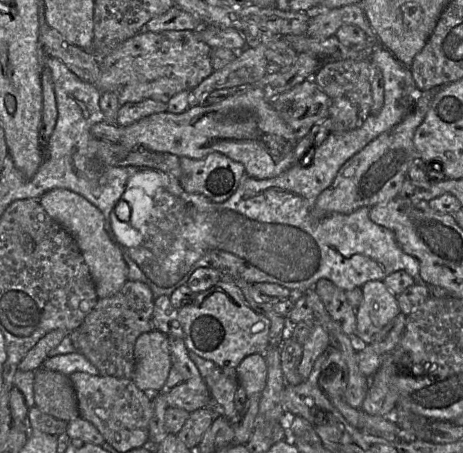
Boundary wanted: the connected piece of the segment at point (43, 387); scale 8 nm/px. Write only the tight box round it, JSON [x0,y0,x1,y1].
[35,366,79,422]

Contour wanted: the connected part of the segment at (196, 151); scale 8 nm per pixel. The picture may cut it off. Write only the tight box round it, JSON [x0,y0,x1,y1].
[119,85,296,179]

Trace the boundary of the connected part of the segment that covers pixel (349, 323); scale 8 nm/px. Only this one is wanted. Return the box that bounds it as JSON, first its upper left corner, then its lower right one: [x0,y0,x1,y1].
[315,279,356,336]

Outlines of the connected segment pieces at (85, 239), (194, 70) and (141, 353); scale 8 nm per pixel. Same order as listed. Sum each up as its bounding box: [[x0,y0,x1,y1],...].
[[39,188,128,298],[96,31,213,106],[134,329,172,394]]

